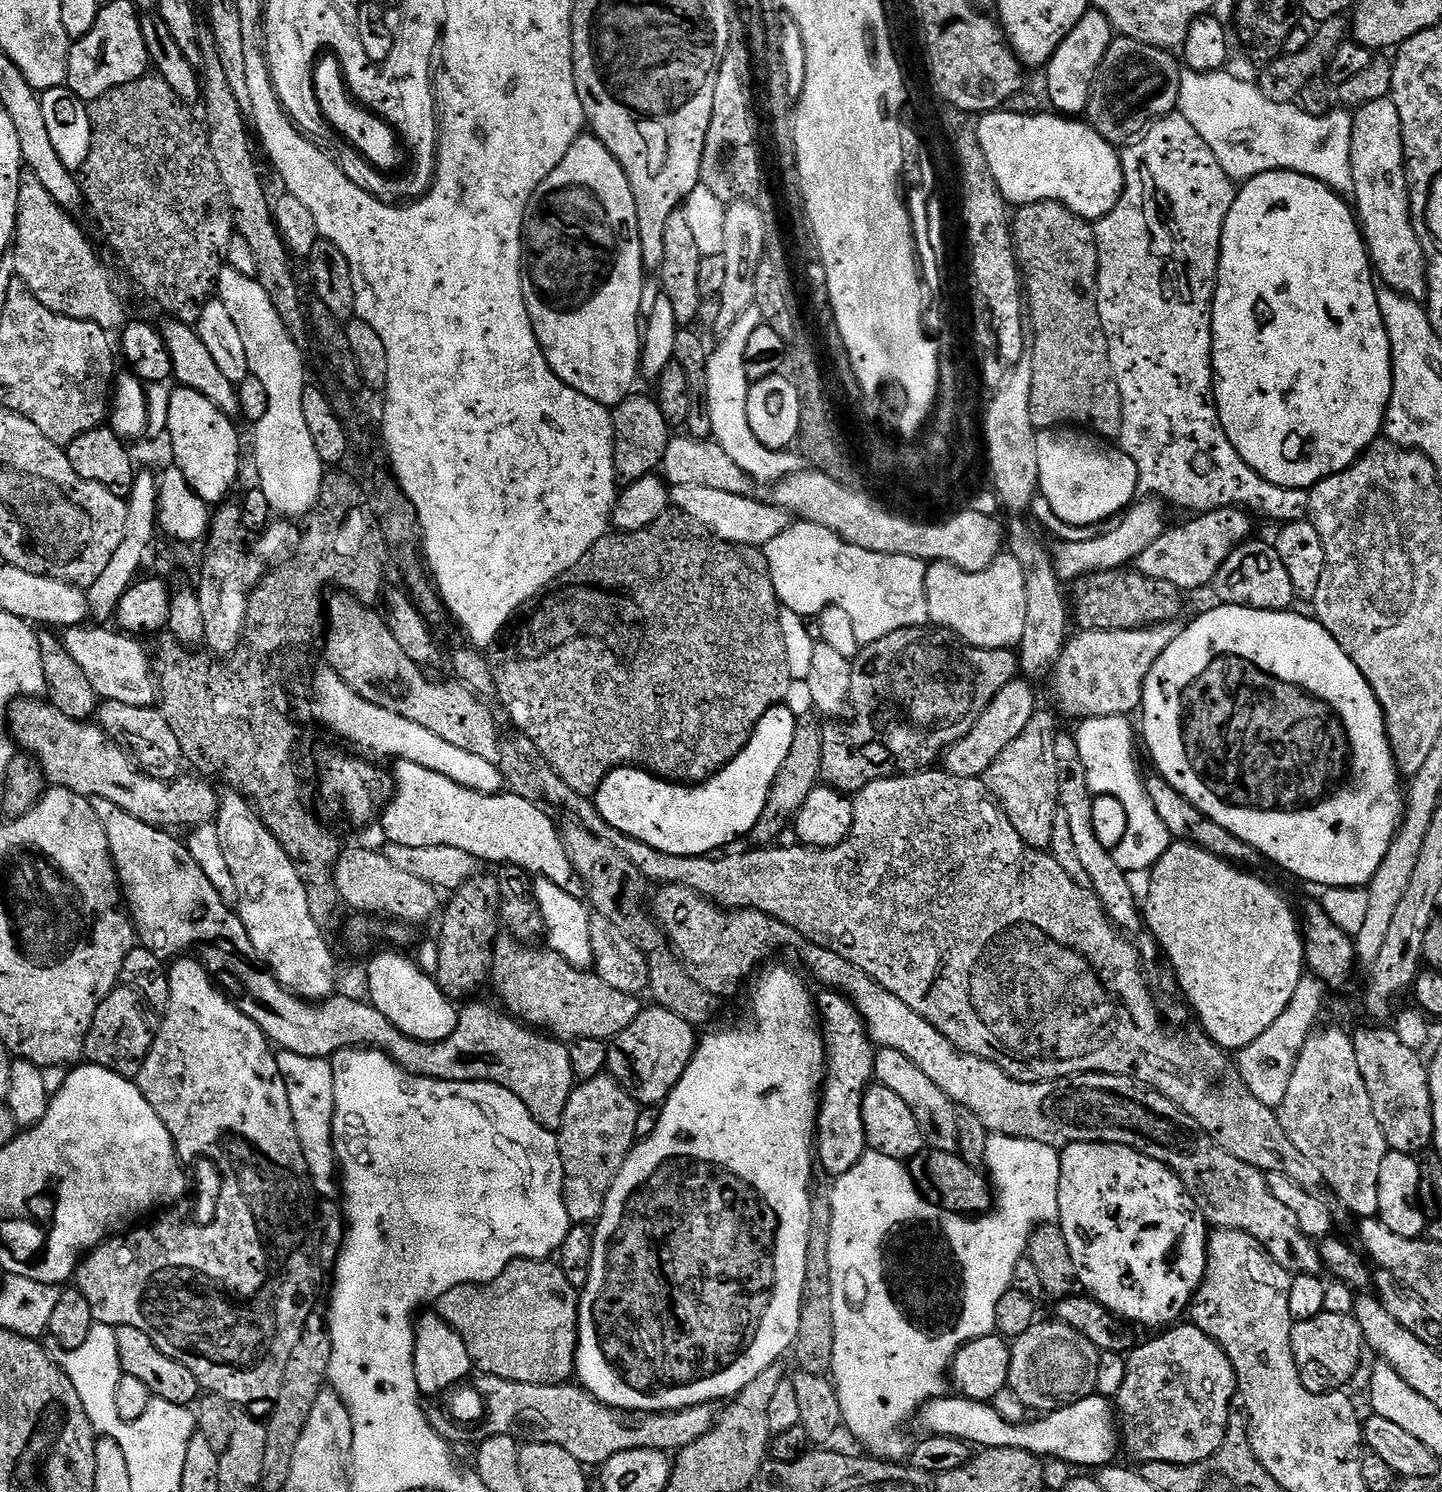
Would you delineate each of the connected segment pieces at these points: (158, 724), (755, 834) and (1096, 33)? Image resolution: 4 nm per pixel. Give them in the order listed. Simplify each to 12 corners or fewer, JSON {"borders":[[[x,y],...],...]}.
{"borders":[[[105,700],[104,733],[149,776],[181,775],[184,751],[159,707]],[[801,719],[750,833],[768,846],[821,783],[824,729]],[[1090,10],[1043,73],[1047,103],[1076,118],[1112,45],[1106,14]]]}

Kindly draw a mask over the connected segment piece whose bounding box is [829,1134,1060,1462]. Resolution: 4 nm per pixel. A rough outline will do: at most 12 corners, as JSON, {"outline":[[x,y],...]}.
{"outline":[[989,1135],[994,1210],[865,1151],[833,1183],[831,1379],[873,1457],[996,1332],[1060,1152]]}

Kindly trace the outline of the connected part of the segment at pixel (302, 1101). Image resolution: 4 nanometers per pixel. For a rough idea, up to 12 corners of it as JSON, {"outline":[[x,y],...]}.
{"outline":[[281,1049],[312,1191],[341,1195],[333,1068]]}

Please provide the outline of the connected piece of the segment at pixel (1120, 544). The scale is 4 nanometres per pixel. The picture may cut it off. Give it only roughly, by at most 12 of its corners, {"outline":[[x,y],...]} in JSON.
{"outline":[[1137,499],[1118,530],[1057,543],[1062,582],[1131,565],[1162,538],[1165,501]]}

